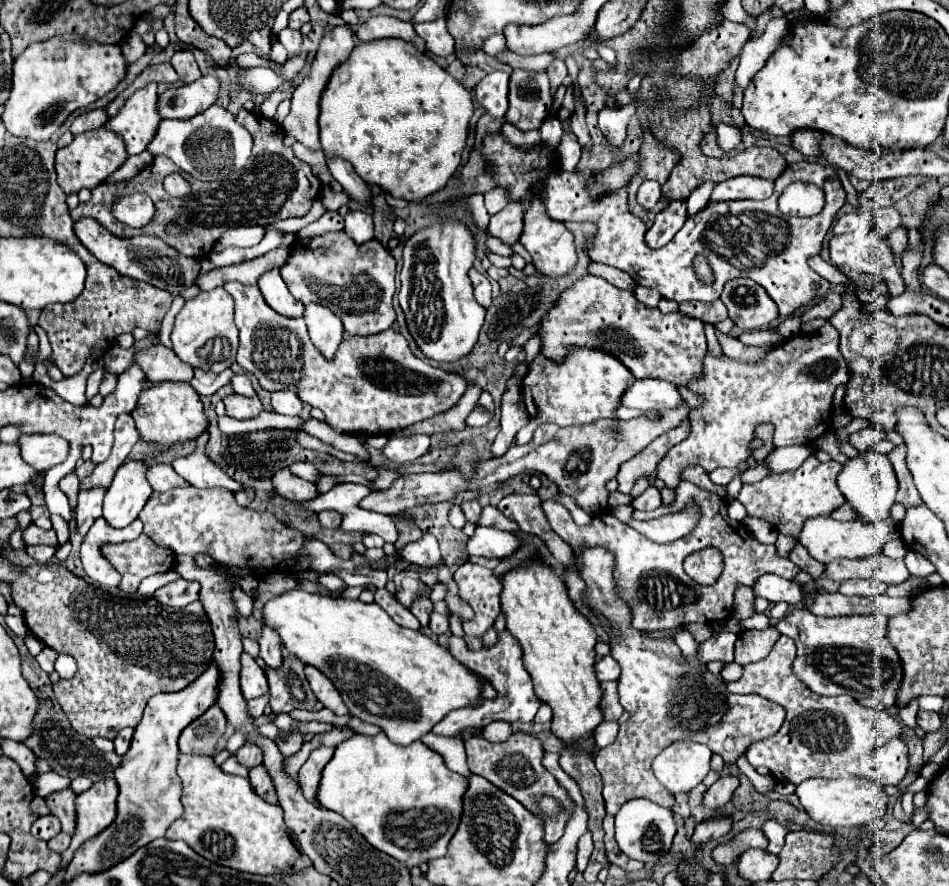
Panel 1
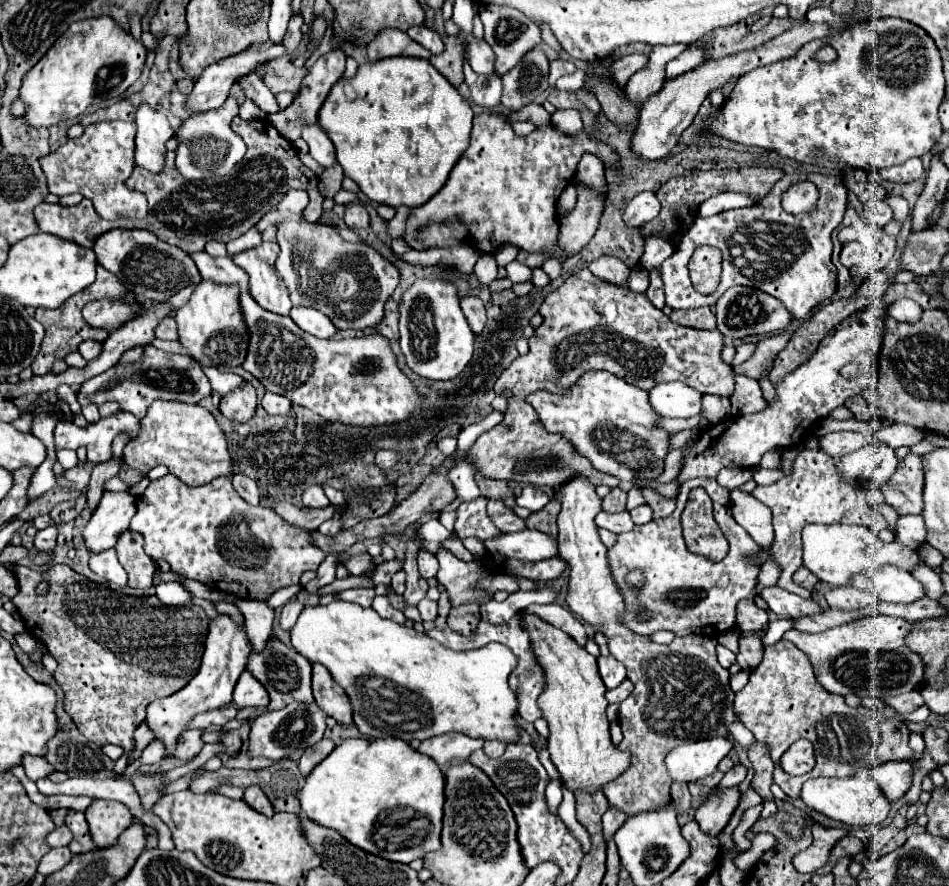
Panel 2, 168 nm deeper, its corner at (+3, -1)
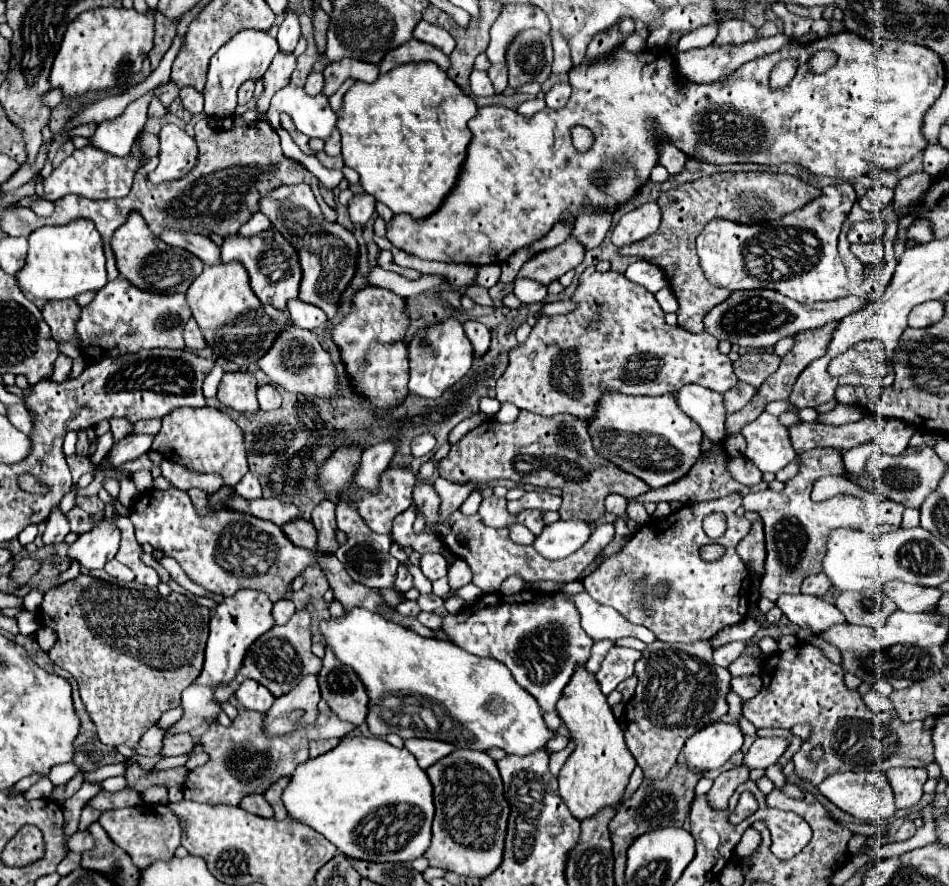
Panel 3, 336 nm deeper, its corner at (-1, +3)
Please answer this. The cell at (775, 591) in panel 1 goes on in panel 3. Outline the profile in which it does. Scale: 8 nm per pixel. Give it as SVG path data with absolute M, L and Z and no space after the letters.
M784 593L784 597L776 601L776 607L780 607L782 613L798 627L810 627L818 635L826 631L830 625L846 621L844 615L824 597L812 597L804 593L798 595Z

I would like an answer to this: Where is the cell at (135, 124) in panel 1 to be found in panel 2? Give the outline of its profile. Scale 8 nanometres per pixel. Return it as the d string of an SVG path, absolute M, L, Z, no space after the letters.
M142 105L136 111L136 165L148 169L150 173L160 173L164 169L166 143L174 137L174 127L168 123L166 115Z

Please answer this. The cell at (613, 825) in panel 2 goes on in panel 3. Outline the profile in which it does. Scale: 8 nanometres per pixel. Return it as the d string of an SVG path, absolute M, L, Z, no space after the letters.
M636 767L634 771L632 771L632 775L630 775L630 783L628 783L628 789L624 791L624 797L622 797L622 801L626 801L638 787L640 787L640 783L644 781L644 775L642 775L642 769L640 767Z

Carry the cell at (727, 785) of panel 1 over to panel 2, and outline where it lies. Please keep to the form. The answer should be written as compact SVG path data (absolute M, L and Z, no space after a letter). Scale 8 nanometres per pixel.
M738 763L736 767L732 767L732 769L724 775L724 779L720 781L720 785L722 785L722 787L738 785L738 783L742 783L742 781L746 779L746 773L748 773L748 769L746 769L742 763Z

